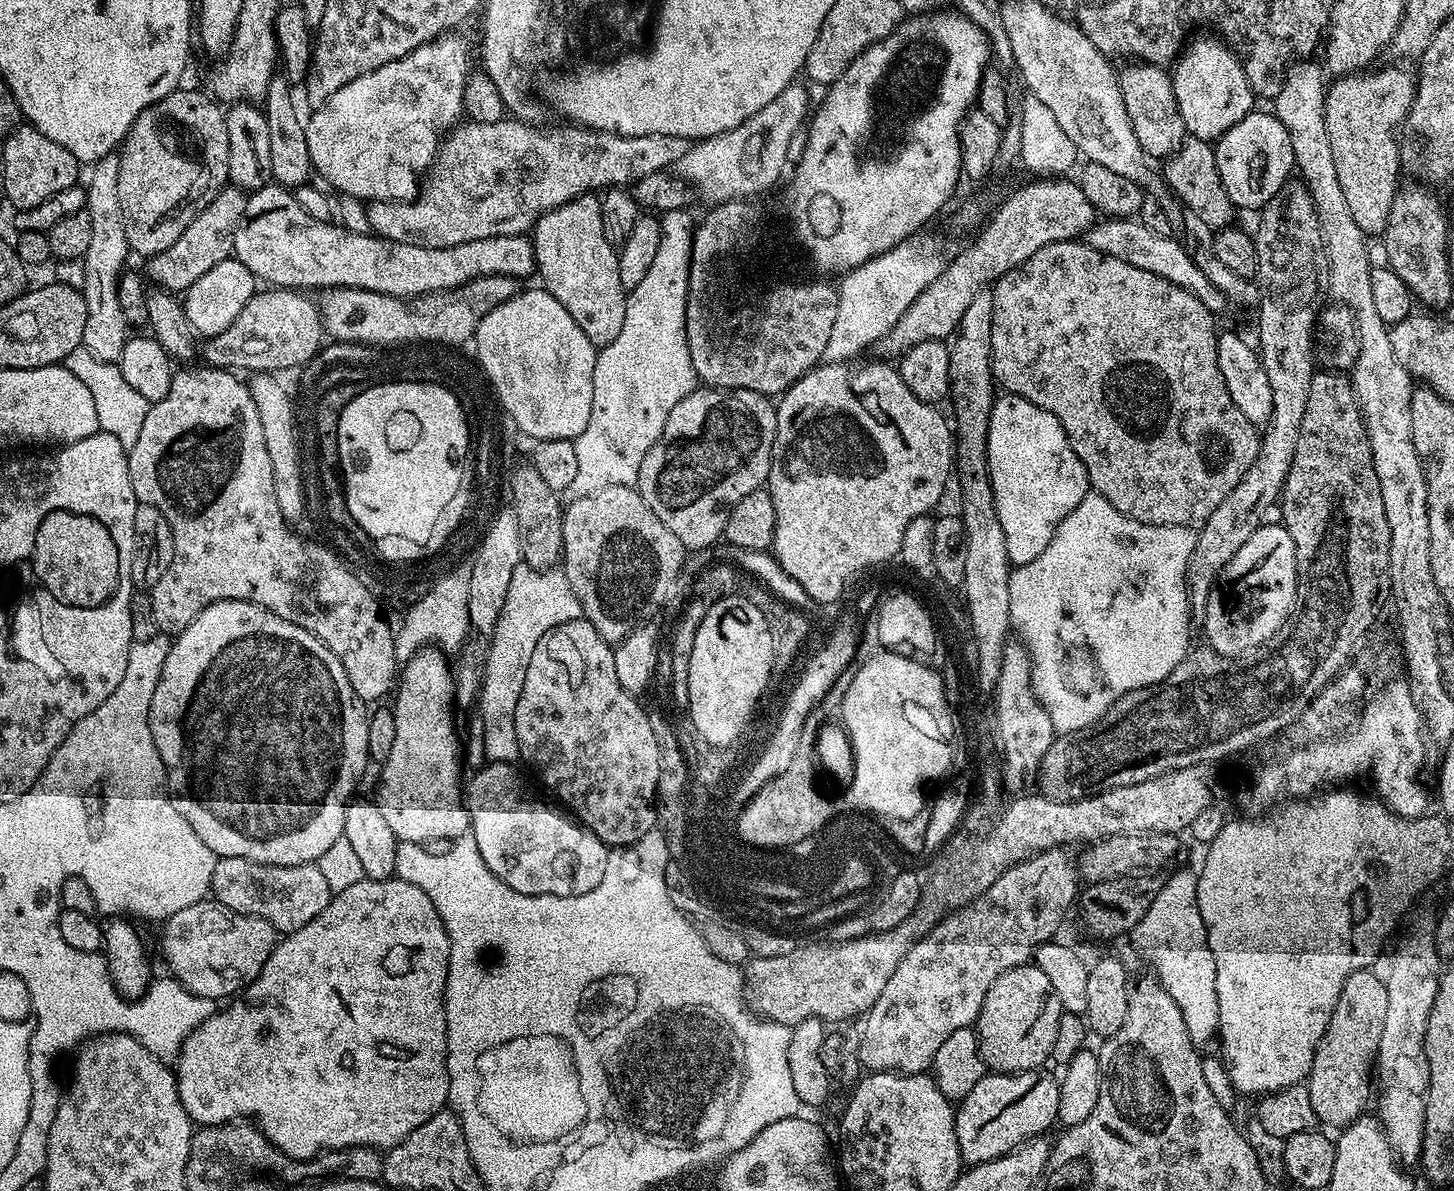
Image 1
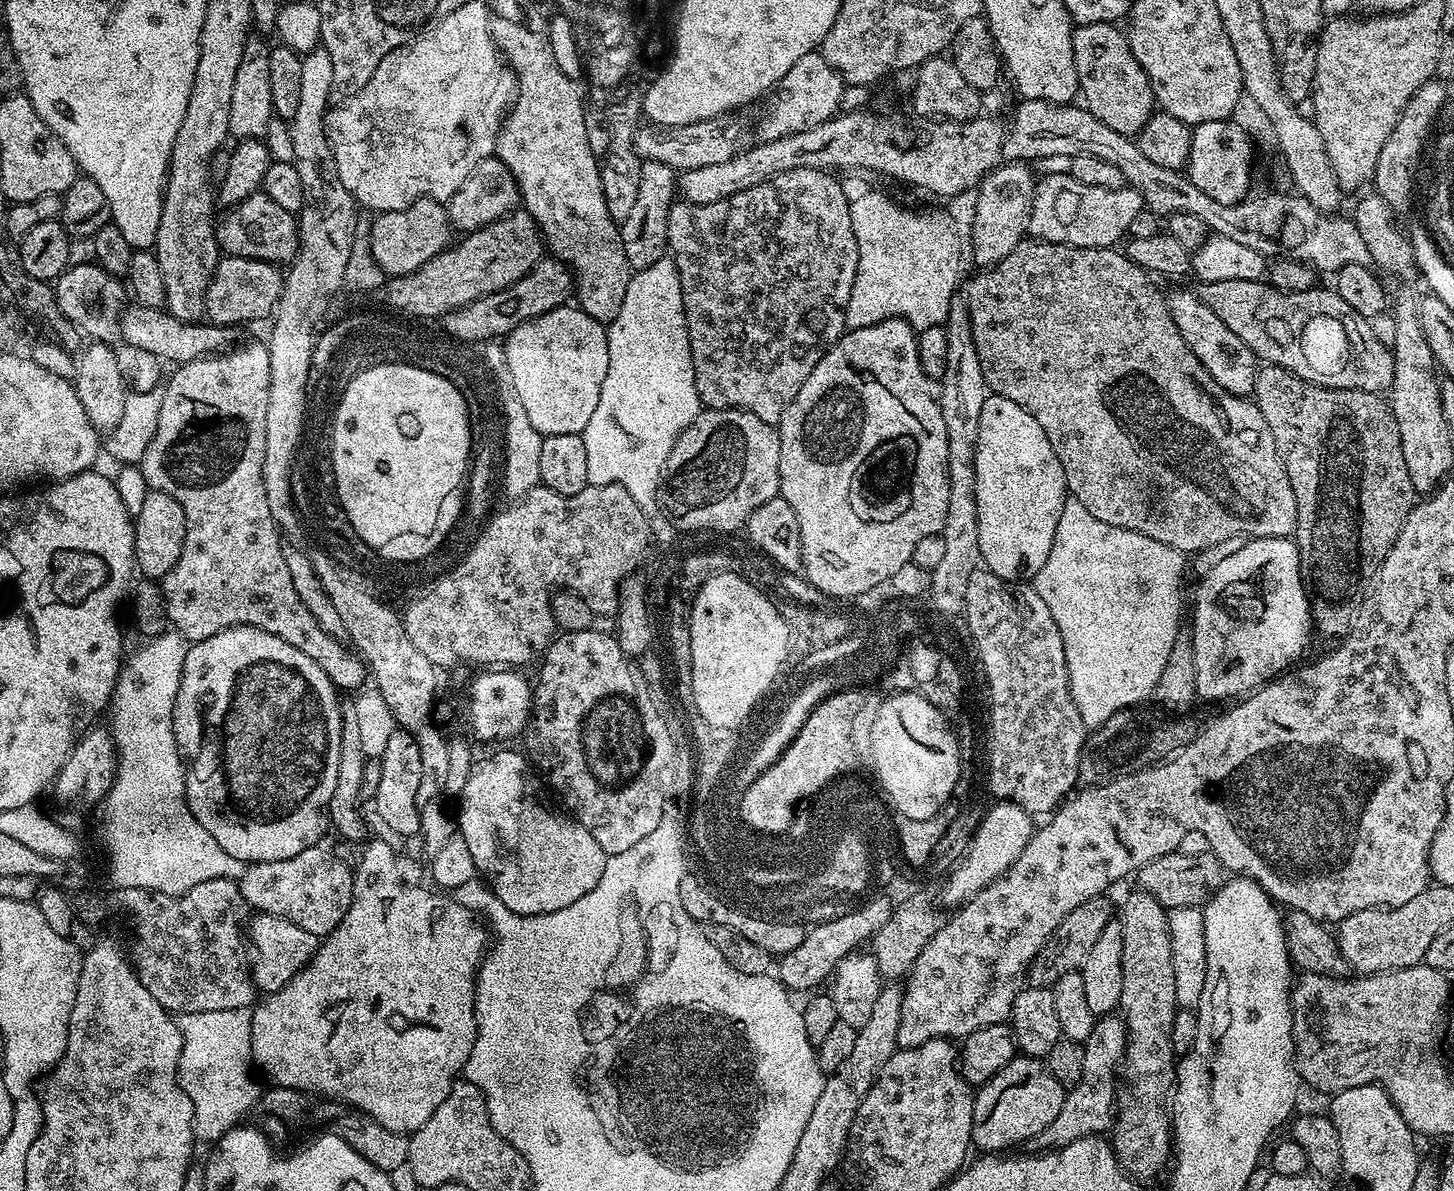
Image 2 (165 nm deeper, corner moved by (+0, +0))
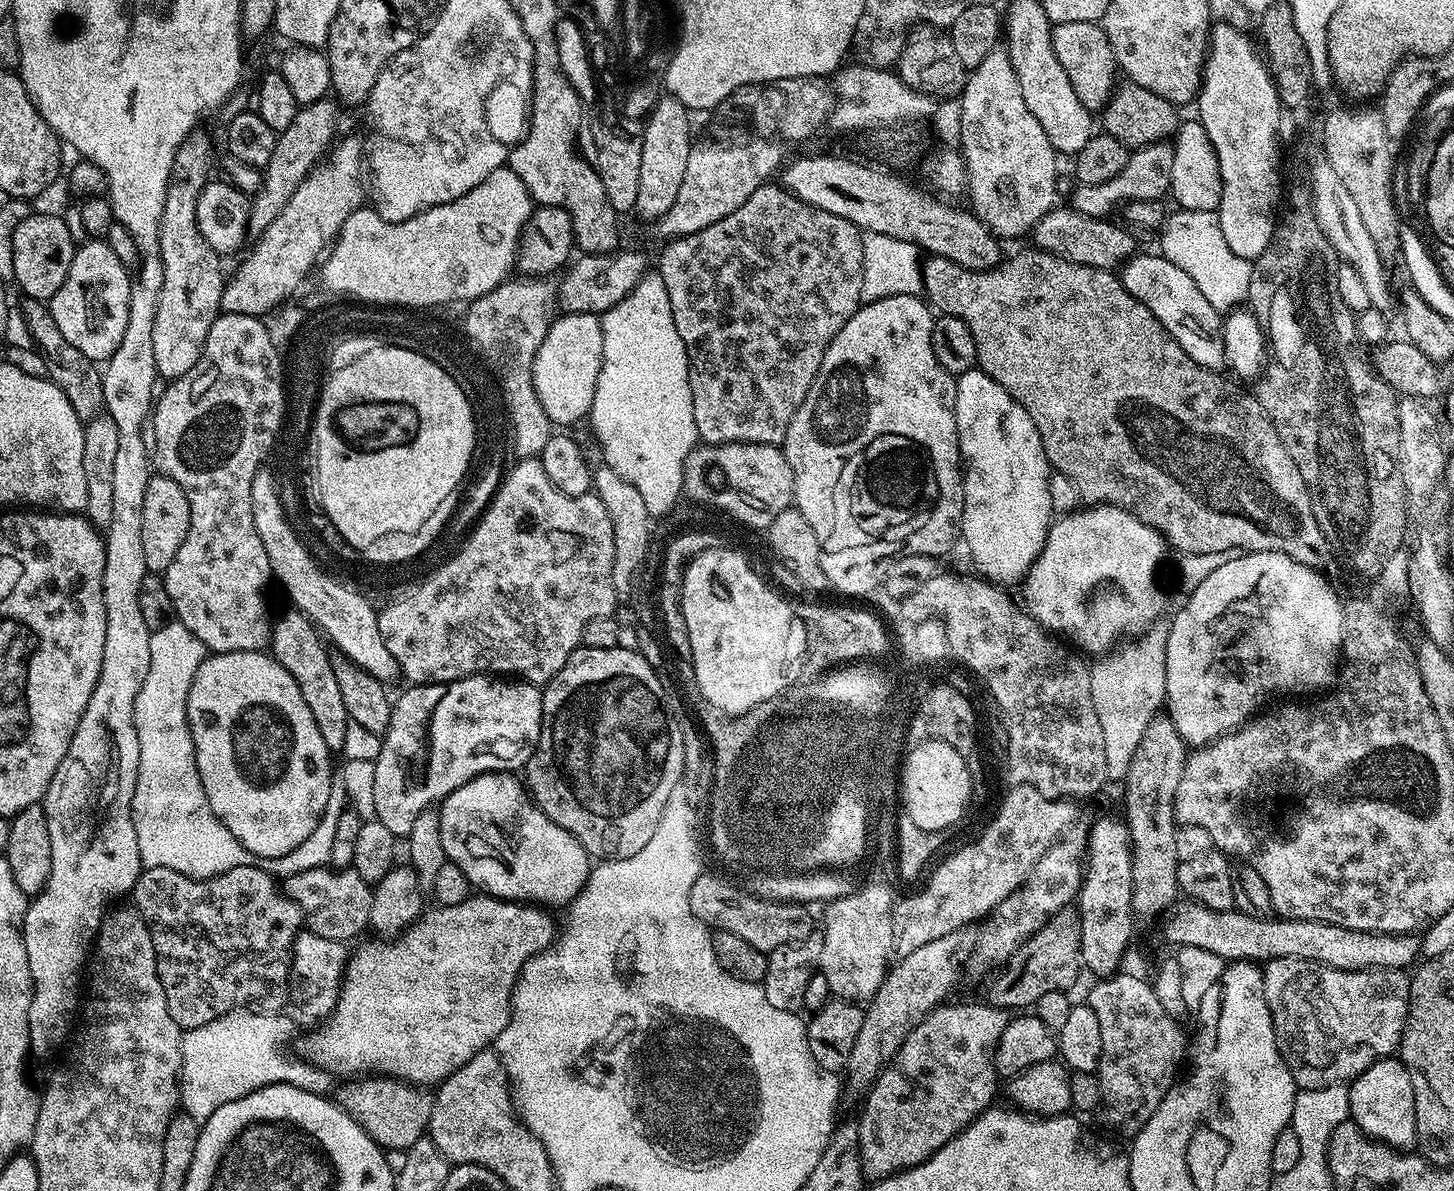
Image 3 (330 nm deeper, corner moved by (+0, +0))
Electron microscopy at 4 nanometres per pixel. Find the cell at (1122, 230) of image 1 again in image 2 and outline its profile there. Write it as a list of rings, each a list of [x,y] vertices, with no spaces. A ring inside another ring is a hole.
[[[1263,279],[1203,282],[1199,287],[1198,294],[1202,298],[1202,302],[1206,302],[1206,306],[1210,306],[1210,310],[1214,310],[1214,314],[1218,314],[1218,318],[1222,318],[1222,322],[1226,322],[1226,326],[1230,326],[1230,330],[1234,330],[1234,334],[1238,334],[1238,338],[1242,338],[1242,342],[1246,342],[1246,346],[1250,346],[1250,350],[1256,355],[1257,361],[1264,364],[1276,364],[1287,372],[1294,373],[1298,378],[1323,388],[1357,388],[1358,390],[1366,390],[1377,394],[1387,393],[1391,389],[1392,379],[1394,378],[1394,358],[1392,357],[1391,347],[1378,342],[1378,338],[1374,338],[1374,330],[1368,319],[1362,314],[1358,314],[1358,310],[1353,310],[1331,287],[1320,288],[1321,286],[1313,286],[1302,288],[1298,292],[1289,292],[1274,288],[1271,283],[1265,282]]]

